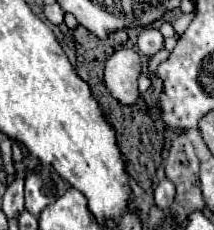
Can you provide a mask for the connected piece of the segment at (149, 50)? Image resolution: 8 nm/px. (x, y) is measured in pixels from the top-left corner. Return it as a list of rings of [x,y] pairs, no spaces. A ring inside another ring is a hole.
[[[152,26],[142,28],[142,32],[138,34],[138,42],[136,42],[138,50],[140,50],[144,56],[148,56],[148,58],[154,56],[158,50],[162,50],[162,44],[164,44],[162,34],[160,34],[156,28],[152,28]]]

